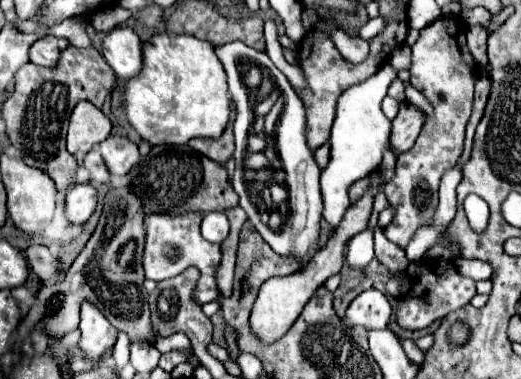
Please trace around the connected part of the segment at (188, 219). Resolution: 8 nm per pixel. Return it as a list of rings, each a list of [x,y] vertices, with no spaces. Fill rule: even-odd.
[[[160,212],[160,214],[148,214],[144,220],[146,224],[146,248],[144,248],[146,278],[160,282],[160,280],[178,276],[190,266],[196,266],[200,270],[200,282],[196,284],[192,300],[200,306],[216,300],[220,294],[216,286],[216,268],[222,260],[220,246],[202,238],[200,234],[202,220],[204,220],[204,214],[200,212],[178,212],[178,216]],[[172,252],[174,252],[174,258],[172,258]]]

